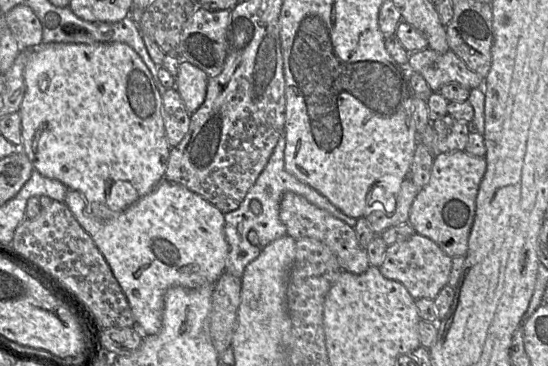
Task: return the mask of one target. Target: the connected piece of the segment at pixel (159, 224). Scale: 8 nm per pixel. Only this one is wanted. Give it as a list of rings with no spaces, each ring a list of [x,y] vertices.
[[[163,179],[157,187],[109,220],[85,213],[86,201],[75,190],[67,190],[65,205],[91,237],[110,267],[132,311],[135,325],[144,336],[157,334],[162,328],[165,294],[169,288],[181,286],[196,289],[214,285],[225,272],[229,246],[224,234],[224,214],[205,198],[185,186]]]

